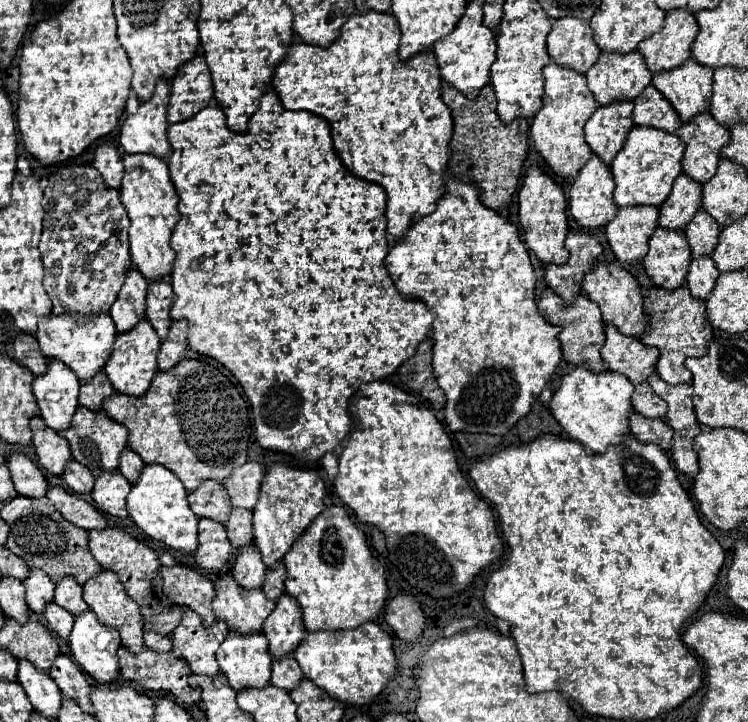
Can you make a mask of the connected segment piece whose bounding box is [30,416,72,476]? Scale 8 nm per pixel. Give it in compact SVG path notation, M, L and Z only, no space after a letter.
M34 416L30 420L30 428L34 432L32 444L36 446L36 454L38 454L40 464L46 470L50 470L52 474L62 476L66 462L72 458L70 448L68 448L68 440L58 436L58 432L52 432L52 428L48 428L44 424L42 416Z

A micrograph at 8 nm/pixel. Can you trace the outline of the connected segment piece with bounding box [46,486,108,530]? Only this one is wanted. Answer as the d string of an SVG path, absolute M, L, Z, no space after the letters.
M50 486L46 492L46 498L54 504L56 510L60 510L60 514L66 520L76 524L78 528L102 530L108 526L104 514L78 494L72 494L60 486Z

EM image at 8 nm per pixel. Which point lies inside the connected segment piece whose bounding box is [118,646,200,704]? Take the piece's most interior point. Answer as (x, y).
(153, 671)

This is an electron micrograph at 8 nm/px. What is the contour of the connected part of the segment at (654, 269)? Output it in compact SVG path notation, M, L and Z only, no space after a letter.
M662 226L654 230L648 254L644 256L644 268L654 284L662 288L680 286L688 274L690 260L692 252L682 230Z

